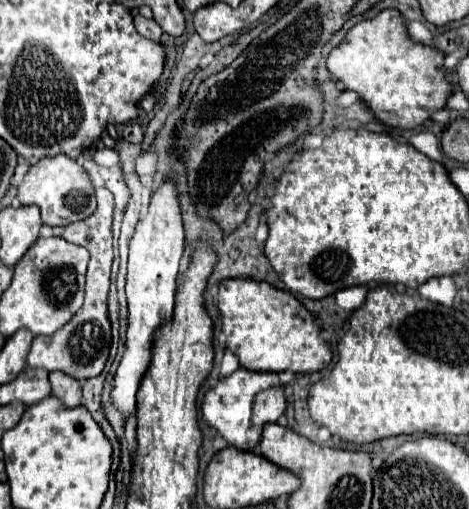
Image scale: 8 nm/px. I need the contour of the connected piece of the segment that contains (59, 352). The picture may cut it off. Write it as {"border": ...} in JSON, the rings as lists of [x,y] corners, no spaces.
{"border":[[[95,189],[97,209],[91,217],[71,223],[65,227],[63,239],[75,245],[85,247],[91,253],[89,269],[87,269],[87,289],[85,289],[85,303],[83,307],[73,315],[71,323],[67,323],[63,329],[59,329],[51,337],[35,337],[31,351],[27,355],[29,367],[39,367],[47,371],[63,371],[65,375],[71,375],[73,379],[85,381],[91,377],[97,377],[105,361],[109,357],[111,347],[111,325],[107,321],[107,293],[109,293],[109,275],[111,275],[111,217],[113,217],[113,195],[109,189]]]}

